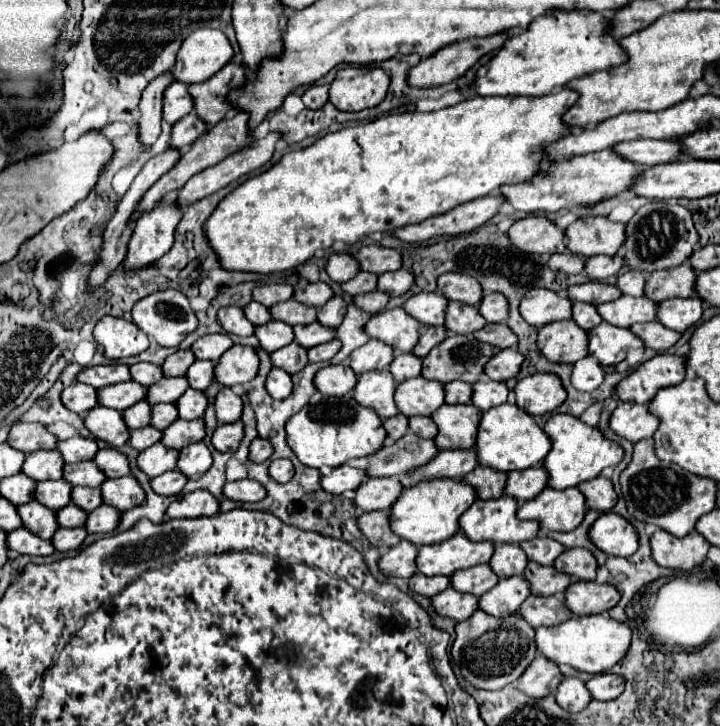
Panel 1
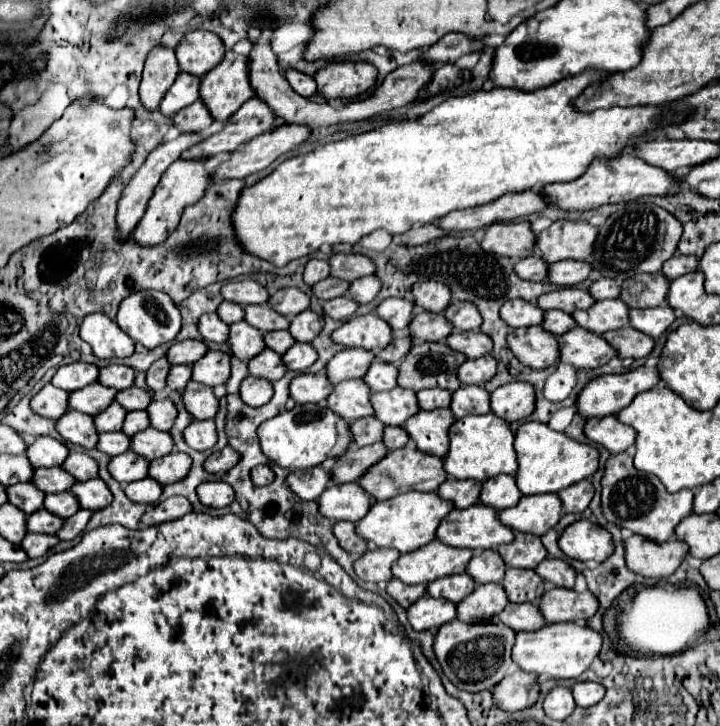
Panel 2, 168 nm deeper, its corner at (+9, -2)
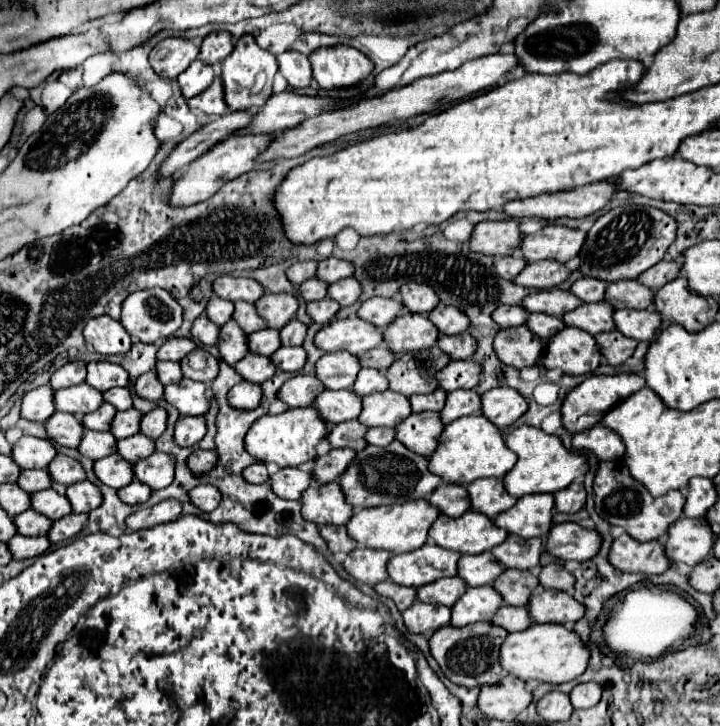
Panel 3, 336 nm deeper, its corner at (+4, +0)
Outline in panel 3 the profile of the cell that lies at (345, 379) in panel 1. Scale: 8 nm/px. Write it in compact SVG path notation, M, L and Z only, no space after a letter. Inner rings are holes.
M295 375L279 389L279 399L289 407L309 407L323 391L325 387L321 381L317 381L317 377Z

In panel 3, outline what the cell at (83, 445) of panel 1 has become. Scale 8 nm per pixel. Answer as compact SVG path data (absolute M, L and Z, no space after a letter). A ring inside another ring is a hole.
M21 437L13 447L13 459L21 469L45 469L55 459L57 449L49 439Z

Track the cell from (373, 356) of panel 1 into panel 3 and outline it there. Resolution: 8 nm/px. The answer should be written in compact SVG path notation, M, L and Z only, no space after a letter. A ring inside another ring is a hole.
M337 351L337 353L325 353L317 365L317 377L327 389L351 389L359 371L361 363L359 357Z

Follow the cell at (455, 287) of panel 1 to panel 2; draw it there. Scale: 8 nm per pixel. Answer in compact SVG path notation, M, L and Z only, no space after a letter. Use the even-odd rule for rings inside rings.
M422 281L422 283L414 283L412 291L412 299L414 305L432 313L442 313L448 305L450 305L450 291L444 283L438 281Z

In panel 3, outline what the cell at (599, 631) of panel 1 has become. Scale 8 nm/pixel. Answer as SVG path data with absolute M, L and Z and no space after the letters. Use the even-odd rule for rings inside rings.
M533 623L525 631L509 633L501 649L503 669L509 675L515 675L523 681L539 679L553 685L573 681L579 675L583 675L587 669L589 657L591 657L589 645L575 631L569 631L559 623L545 623L545 625Z

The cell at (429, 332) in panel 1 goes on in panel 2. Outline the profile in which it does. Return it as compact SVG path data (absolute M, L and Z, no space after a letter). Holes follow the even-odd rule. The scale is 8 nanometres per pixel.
M396 337L388 347L382 349L382 353L376 353L376 359L388 361L392 365L398 365L406 357L410 347L412 347L412 339L410 337Z

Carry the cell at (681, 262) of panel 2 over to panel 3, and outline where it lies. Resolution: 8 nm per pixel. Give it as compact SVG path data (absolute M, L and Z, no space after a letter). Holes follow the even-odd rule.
M659 261L659 265L655 265L655 267L651 267L647 273L643 273L643 275L639 277L639 281L643 281L643 285L651 287L653 291L657 291L657 289L663 287L665 283L673 281L675 277L679 277L681 267L683 267L683 265L677 263L677 261Z

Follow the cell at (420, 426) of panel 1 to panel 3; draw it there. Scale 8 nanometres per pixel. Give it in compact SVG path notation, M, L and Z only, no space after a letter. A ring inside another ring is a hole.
M371 427L367 431L367 443L387 447L391 441L395 441L395 429L383 429L383 427Z

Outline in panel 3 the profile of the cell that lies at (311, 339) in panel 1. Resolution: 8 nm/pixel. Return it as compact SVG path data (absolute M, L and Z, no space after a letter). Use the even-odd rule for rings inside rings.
M263 329L263 331L255 331L255 333L249 335L251 353L259 353L259 355L267 355L269 357L279 347L281 347L279 329Z

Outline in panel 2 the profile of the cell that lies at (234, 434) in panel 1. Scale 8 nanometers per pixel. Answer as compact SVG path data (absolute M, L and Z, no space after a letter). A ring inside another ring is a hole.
M206 419L206 421L192 421L186 429L184 429L184 441L196 449L196 451L208 451L214 447L216 443L216 427L214 427L214 419Z

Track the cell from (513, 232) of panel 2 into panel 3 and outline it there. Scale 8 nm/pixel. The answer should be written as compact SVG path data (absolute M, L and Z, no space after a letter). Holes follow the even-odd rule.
M517 219L483 221L475 225L471 235L471 251L483 255L511 255L521 247L521 231Z

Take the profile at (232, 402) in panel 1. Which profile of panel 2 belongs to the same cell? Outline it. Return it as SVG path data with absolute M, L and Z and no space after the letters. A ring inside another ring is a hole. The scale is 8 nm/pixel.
M190 381L184 387L182 401L184 401L184 409L194 419L212 419L218 411L218 399L214 397L212 389L196 381Z

